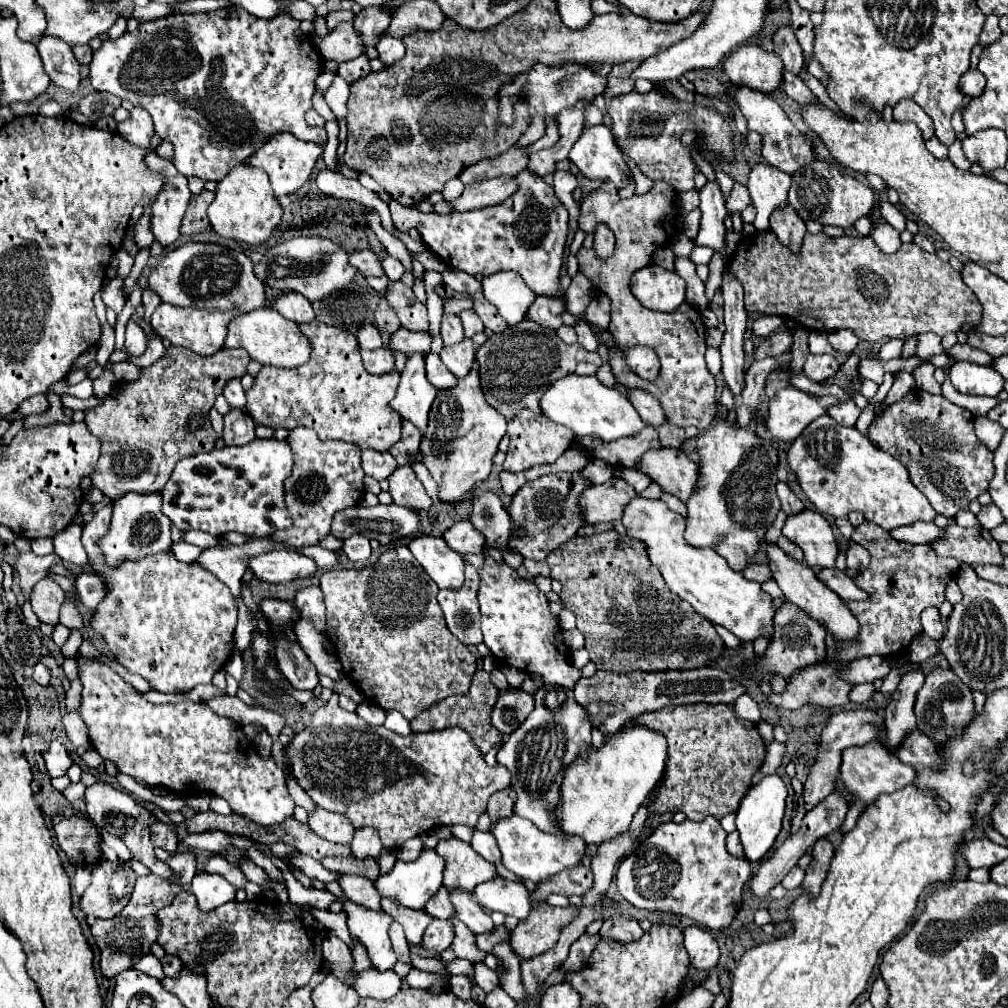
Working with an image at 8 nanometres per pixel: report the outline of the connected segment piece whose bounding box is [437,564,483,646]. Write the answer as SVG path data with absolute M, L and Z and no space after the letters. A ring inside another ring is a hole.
M467 564L465 566L465 584L457 592L439 590L439 606L445 614L447 628L453 636L457 636L463 644L481 644L481 628L479 628L479 608L477 608L477 588L479 576L477 570Z

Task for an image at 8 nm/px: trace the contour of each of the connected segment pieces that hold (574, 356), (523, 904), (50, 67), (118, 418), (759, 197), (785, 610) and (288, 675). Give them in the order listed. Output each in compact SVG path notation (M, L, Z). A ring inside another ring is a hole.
M523 320L519 324L507 326L505 332L495 334L493 338L489 338L479 350L477 350L477 364L479 364L479 374L481 374L481 388L485 392L485 400L507 418L507 434L511 436L511 444L507 450L507 460L503 464L503 468L507 472L523 472L529 470L537 464L553 464L565 450L571 448L575 436L573 432L569 432L569 428L559 426L555 422L549 422L541 408L539 408L539 396L545 394L545 388L549 388L549 384L553 384L553 380L559 380L567 374L575 372L577 360L585 360L591 362L591 356L587 358L585 350L579 344L565 344L555 330L549 328L537 328L537 324L533 324L531 320Z
M495 878L485 884L479 884L473 896L477 902L485 904L491 910L503 912L505 916L515 916L519 920L529 918L531 912L529 890L519 882Z
M45 36L39 44L39 54L43 60L43 68L55 86L77 90L79 86L79 62L69 44L57 40L55 36Z
M169 346L165 354L149 368L141 370L141 376L133 382L117 382L109 396L101 398L95 408L85 410L85 424L91 434L101 440L101 456L91 472L91 484L99 488L105 498L111 502L121 498L127 492L141 492L143 486L149 492L161 492L173 466L185 458L199 452L209 452L215 448L217 432L209 422L209 410L215 404L215 398L223 392L225 384L233 378L243 378L247 372L249 354L245 350L223 348L211 356L199 356L187 348ZM143 434L157 434L151 442L143 446Z
M757 164L753 166L749 174L749 194L753 200L753 206L757 208L757 218L753 226L757 232L767 232L769 230L769 216L787 206L787 192L791 186L791 176L767 166L767 164Z
M785 602L781 608L777 608L773 624L775 624L775 634L773 634L771 644L769 644L765 656L761 660L755 660L757 662L757 672L753 676L757 680L759 678L769 680L771 672L777 672L783 678L789 678L797 668L805 668L809 664L821 662L825 658L825 636L827 636L825 628L817 620L807 616L795 604Z
M275 640L275 656L281 674L293 688L315 690L315 686L319 684L317 670L313 662L305 656L301 646L285 640Z

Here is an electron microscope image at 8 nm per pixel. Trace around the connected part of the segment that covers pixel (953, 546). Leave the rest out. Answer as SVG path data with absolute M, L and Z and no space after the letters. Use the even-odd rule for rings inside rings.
M957 524L945 529L945 538L933 544L939 556L951 556L963 564L1003 564L1003 554L999 544L991 538L985 528L964 528Z

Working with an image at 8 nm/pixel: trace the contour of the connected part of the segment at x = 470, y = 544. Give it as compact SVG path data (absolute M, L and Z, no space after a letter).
M467 520L453 524L443 534L443 540L447 542L449 548L453 548L459 554L469 554L469 552L479 554L485 548L485 536L479 530L475 530L475 526L469 524Z

